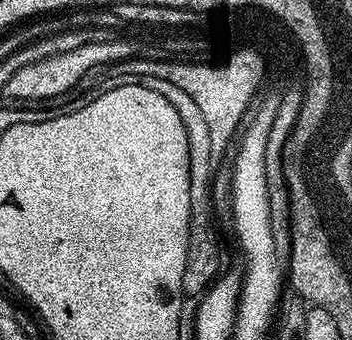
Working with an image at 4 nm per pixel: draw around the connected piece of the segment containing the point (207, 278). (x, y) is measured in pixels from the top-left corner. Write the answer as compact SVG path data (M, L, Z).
M147 79L145 89L153 89L166 96L167 100L176 106L183 106L189 127L186 130L189 141L189 197L191 198L191 232L187 235L187 256L185 269L187 271L187 288L184 295L202 296L216 282L219 275L219 239L215 236L215 227L211 224L211 171L216 166L211 160L211 142L209 128L205 126L205 116L193 102L193 97L187 99L183 91L171 87L171 83L159 83L159 79Z

